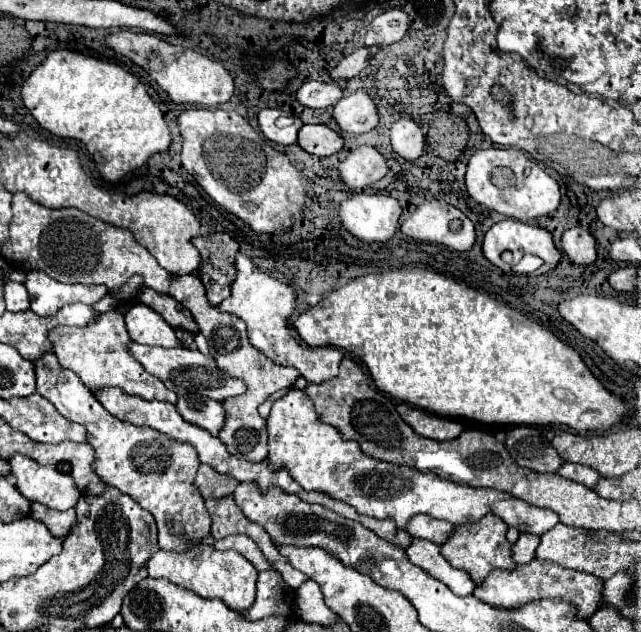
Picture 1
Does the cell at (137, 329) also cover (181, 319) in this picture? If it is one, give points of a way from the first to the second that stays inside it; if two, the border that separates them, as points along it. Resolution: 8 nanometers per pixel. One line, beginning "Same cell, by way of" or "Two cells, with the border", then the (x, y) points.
Two cells, with the border (140, 301), (144, 305), (153, 308), (175, 330)

